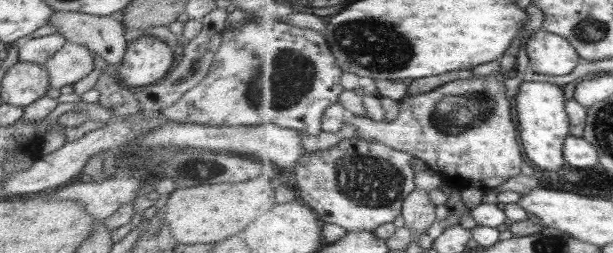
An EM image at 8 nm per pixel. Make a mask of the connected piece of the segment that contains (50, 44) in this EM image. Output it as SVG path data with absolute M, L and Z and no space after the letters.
M58 34L40 38L25 38L18 43L18 62L44 65L63 45L65 39Z

